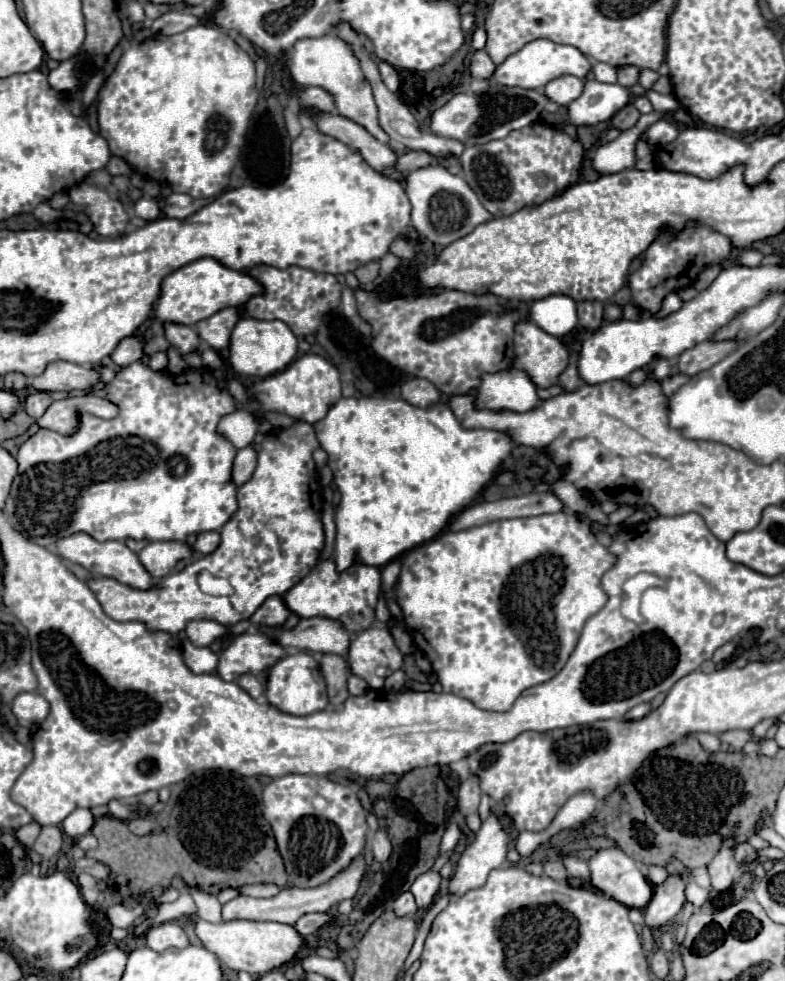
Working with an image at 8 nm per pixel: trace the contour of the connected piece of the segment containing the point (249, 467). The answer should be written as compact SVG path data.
M251 446L237 450L237 456L235 456L235 462L233 462L233 472L231 472L235 486L241 486L251 478L255 464L257 464L257 454Z

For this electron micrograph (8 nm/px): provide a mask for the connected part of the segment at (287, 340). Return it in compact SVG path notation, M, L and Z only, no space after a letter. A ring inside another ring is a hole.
M241 318L233 332L231 332L231 342L229 342L229 364L237 374L243 376L255 376L255 378L265 378L275 372L281 372L289 366L289 362L297 354L297 338L289 330L287 324L273 320L257 320L257 318Z

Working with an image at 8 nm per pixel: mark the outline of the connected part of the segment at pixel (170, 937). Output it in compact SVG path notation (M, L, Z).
M165 922L155 924L145 932L145 946L151 950L165 950L165 948L185 948L189 946L189 938L183 932L181 924Z

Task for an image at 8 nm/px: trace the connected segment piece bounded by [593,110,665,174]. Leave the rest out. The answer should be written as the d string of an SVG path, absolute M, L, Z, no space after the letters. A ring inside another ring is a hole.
M649 112L649 114L643 114L639 118L639 122L631 128L631 130L625 130L619 134L617 140L613 142L607 142L603 144L595 158L593 158L593 168L601 174L615 174L615 172L621 172L621 170L627 170L627 168L633 168L635 164L635 144L637 140L641 138L643 132L647 132L647 128L665 118L665 112Z

